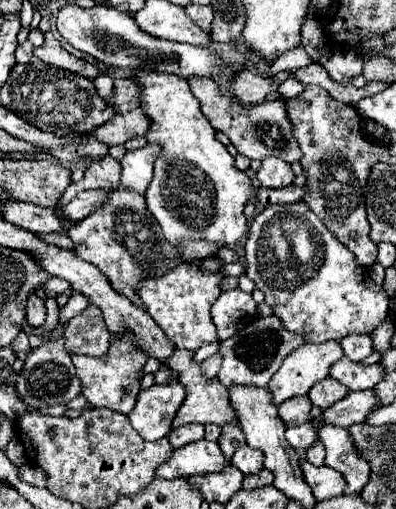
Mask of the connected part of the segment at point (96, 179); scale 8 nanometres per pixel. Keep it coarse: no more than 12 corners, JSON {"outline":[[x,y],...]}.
{"outline":[[112,156],[94,160],[80,182],[70,184],[56,204],[66,232],[76,222],[64,206],[90,188],[120,188],[120,162]]}

